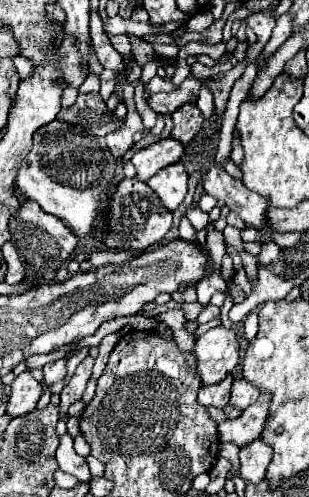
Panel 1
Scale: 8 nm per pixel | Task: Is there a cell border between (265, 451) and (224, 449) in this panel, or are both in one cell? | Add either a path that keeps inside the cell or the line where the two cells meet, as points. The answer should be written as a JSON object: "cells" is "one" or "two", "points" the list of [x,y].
{"cells":"two","points":[[240,447],[238,453],[238,457],[240,460],[240,469]]}

